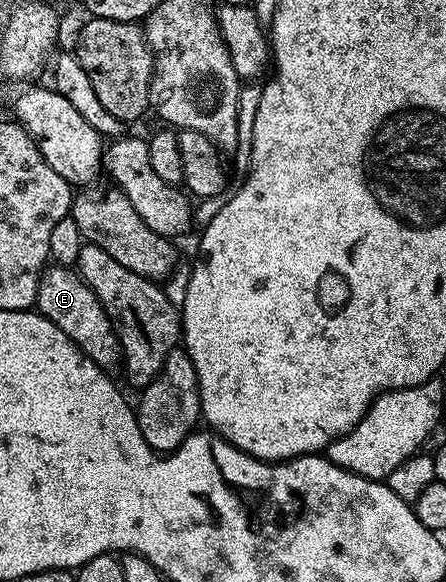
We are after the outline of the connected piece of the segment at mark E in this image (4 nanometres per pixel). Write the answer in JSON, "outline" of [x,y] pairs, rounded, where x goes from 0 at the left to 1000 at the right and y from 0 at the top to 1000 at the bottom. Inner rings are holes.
{"outline":[[[152,459],[110,460],[90,478],[78,529],[103,548],[112,548],[112,555],[128,558],[226,634],[251,637],[258,627],[262,632],[271,625],[269,584],[260,581],[242,538],[224,524],[206,495],[179,478],[177,467]]]}

